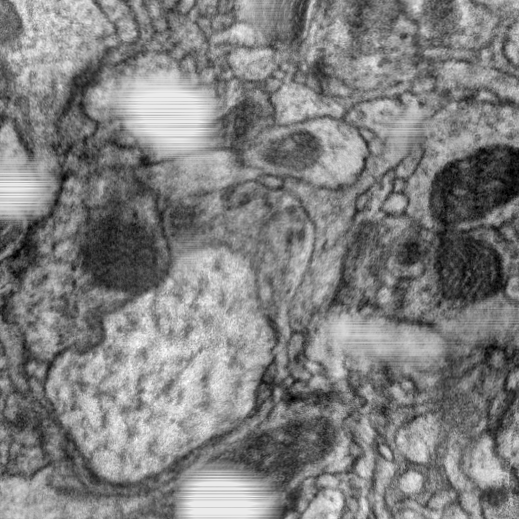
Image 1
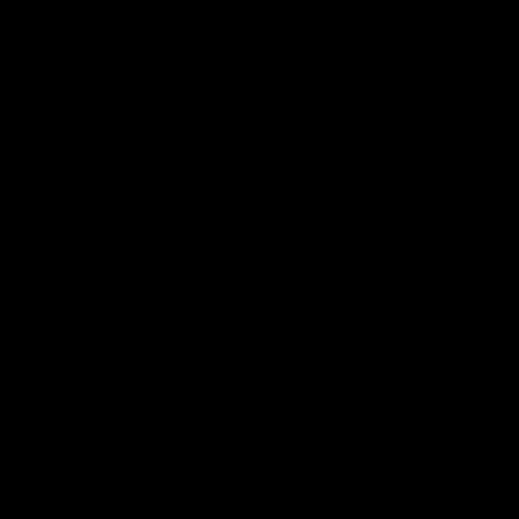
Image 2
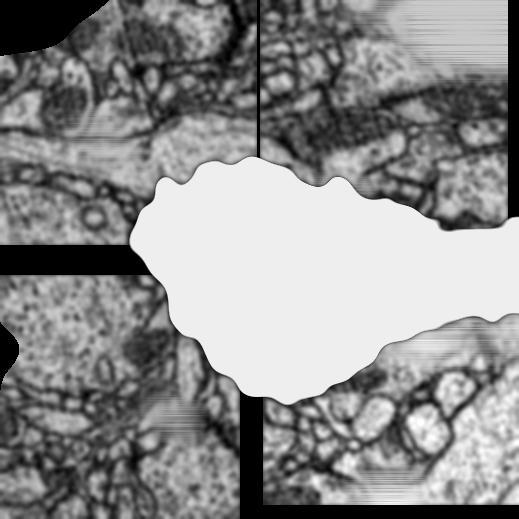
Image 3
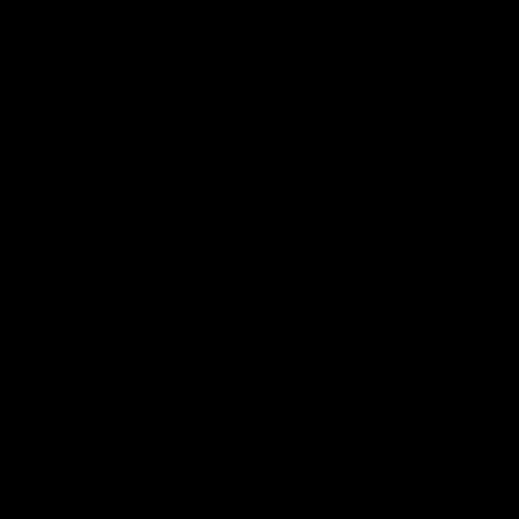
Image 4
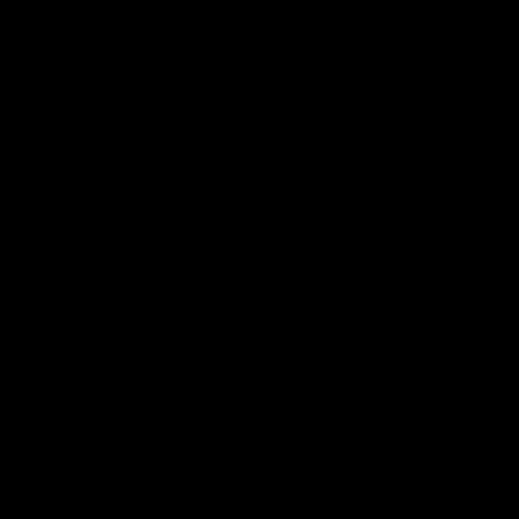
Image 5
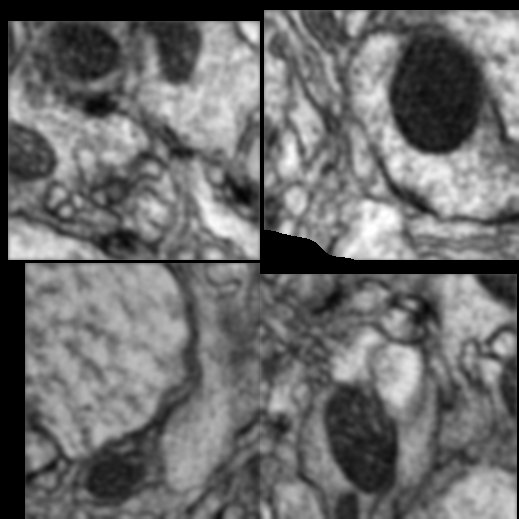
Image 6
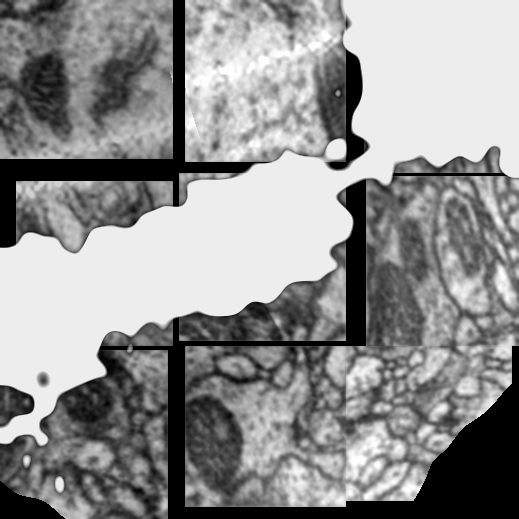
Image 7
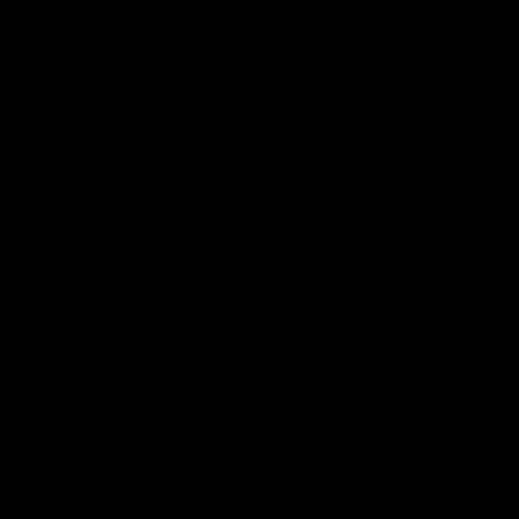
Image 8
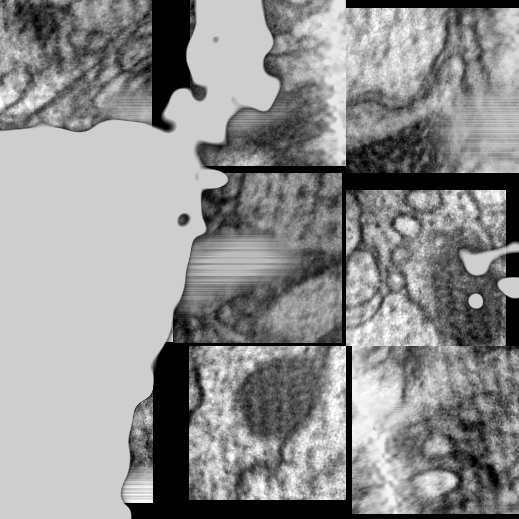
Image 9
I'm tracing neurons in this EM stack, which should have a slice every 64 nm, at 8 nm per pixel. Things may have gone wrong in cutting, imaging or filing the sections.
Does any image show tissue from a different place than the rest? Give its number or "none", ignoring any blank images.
3

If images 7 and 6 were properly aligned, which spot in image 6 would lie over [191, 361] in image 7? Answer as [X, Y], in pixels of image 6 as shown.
[19, 98]

